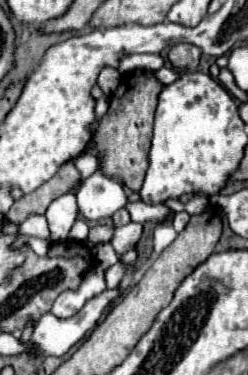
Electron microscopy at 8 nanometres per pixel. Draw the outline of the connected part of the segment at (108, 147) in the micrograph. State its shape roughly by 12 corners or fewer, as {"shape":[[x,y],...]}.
{"shape":[[135,69],[93,139],[105,175],[139,191],[163,83]]}

